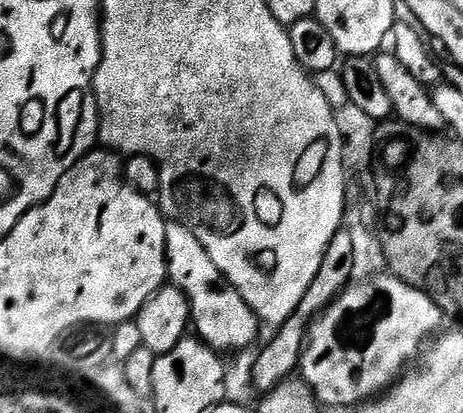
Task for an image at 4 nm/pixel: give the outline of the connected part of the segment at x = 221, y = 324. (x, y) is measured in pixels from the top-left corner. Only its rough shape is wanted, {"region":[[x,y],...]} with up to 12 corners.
{"region":[[187,225],[167,226],[167,276],[198,340],[250,350],[261,322]]}

